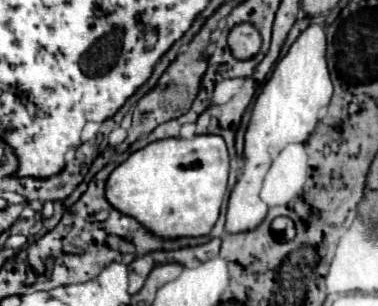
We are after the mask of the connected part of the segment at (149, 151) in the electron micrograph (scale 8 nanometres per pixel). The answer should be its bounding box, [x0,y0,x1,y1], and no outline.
[106,135,228,241]

